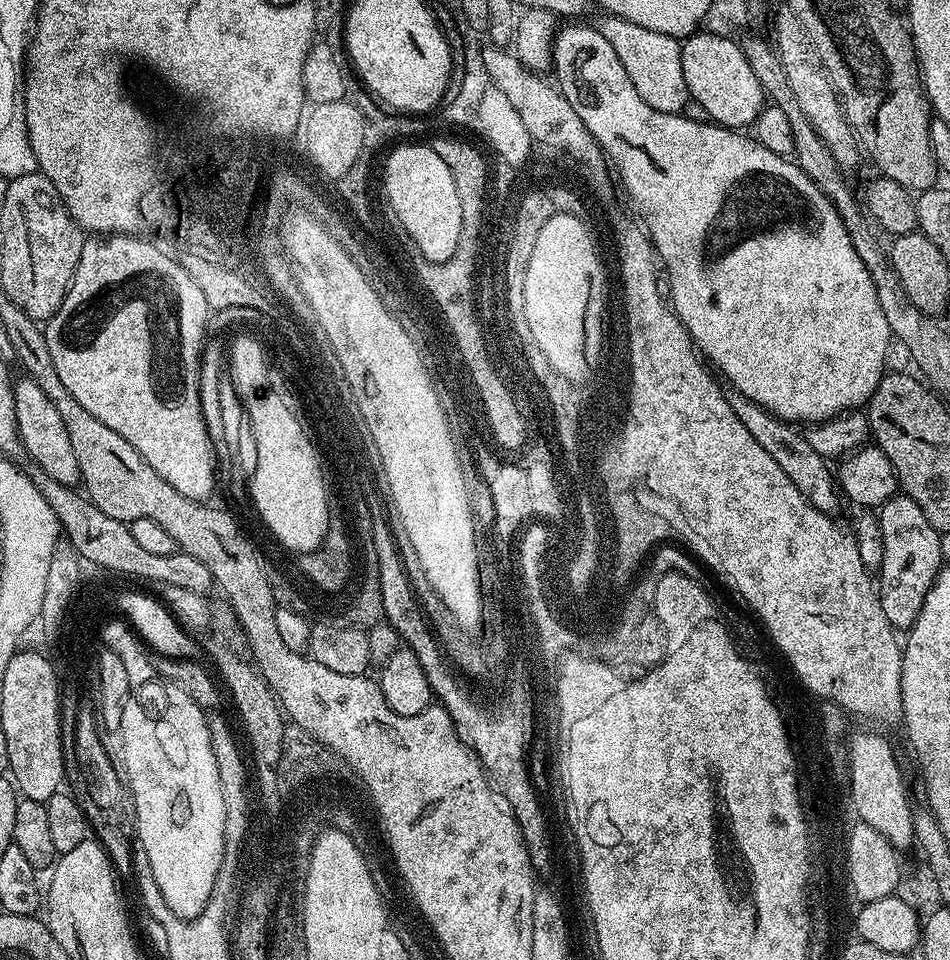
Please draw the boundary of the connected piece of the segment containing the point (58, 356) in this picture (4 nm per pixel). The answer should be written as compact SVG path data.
M112 234L107 238L85 239L80 265L76 268L66 298L62 306L58 306L56 313L47 320L43 329L46 346L50 346L50 358L54 362L54 370L58 370L58 378L62 378L62 386L66 386L66 390L70 390L74 398L78 398L80 405L90 410L90 414L94 414L98 422L106 422L110 430L122 434L122 438L126 438L126 442L130 442L130 446L134 446L134 450L138 450L138 454L142 454L142 458L146 458L146 462L150 462L150 466L158 470L158 474L162 474L162 478L166 478L166 482L170 482L174 490L178 490L178 493L184 494L186 498L204 502L209 499L207 496L215 490L216 484L218 485L214 445L208 434L206 422L202 418L200 405L200 357L206 343L204 327L208 324L210 309L206 298L202 298L202 290L198 290L198 282L190 278L190 274L178 260L171 255L168 257L150 241L139 240L138 237L136 234Z

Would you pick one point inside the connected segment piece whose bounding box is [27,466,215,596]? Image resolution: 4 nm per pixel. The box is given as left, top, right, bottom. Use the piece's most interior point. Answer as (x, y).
(95, 536)

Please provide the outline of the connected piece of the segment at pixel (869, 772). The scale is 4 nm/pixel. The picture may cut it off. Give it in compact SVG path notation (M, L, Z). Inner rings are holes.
M860 732L847 741L848 776L851 789L851 807L859 823L874 826L898 850L912 848L914 844L914 804L908 801L908 788L896 761L896 752L880 736Z

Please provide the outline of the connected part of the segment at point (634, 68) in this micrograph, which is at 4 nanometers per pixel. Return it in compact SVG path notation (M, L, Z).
M634 26L620 31L620 44L614 46L614 54L622 62L626 74L630 74L630 82L634 82L634 90L642 94L642 102L654 106L659 112L680 114L690 104L686 78L682 74L681 41L675 36L658 34L658 30L646 30L646 26Z

